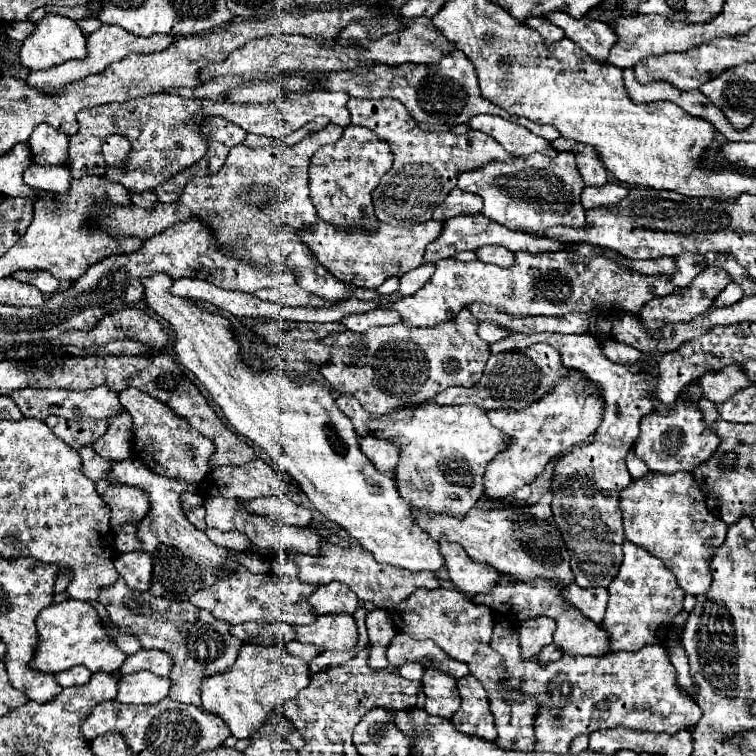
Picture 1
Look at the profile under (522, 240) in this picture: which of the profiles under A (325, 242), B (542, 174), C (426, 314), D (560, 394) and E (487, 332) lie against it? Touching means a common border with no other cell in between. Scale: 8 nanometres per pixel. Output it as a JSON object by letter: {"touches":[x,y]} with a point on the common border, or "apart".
{"A":{"touches":[431,242]},"B":{"touches":[506,226]},"C":{"touches":[540,252]},"D":"apart","E":"apart"}

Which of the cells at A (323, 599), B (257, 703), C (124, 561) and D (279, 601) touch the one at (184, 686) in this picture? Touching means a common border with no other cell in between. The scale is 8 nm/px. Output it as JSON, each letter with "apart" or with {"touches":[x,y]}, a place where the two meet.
{"A":"apart","B":{"touches":[215,674]},"C":{"touches":[130,585]},"D":{"touches":[208,612]}}

